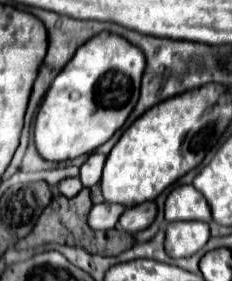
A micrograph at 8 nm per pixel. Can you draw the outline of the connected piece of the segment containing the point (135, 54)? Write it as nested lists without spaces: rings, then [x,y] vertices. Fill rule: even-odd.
[[[101,32],[79,46],[39,106],[33,130],[39,156],[49,162],[65,162],[91,154],[105,144],[125,124],[137,104],[143,68],[143,52],[117,34]]]

